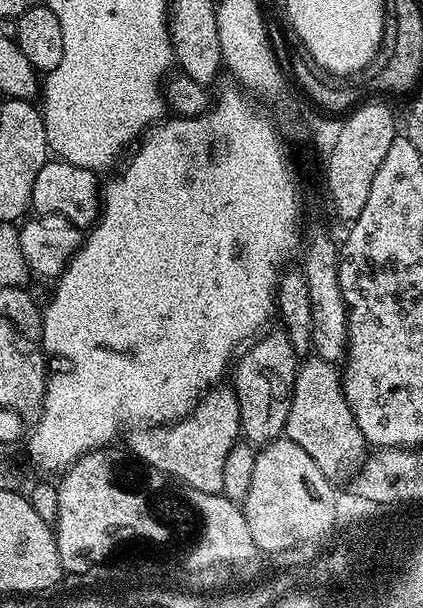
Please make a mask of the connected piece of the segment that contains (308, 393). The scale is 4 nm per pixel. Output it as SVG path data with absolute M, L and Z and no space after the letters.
M315 355L304 360L296 373L284 435L302 447L329 479L349 478L366 459L367 441L350 411L339 370L331 362Z

